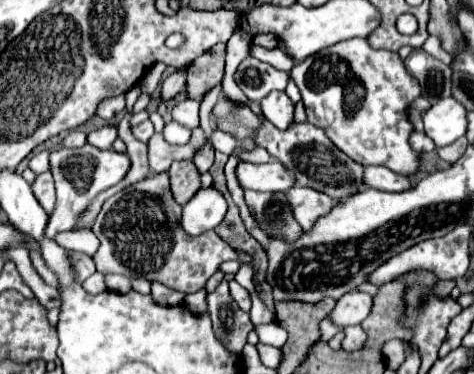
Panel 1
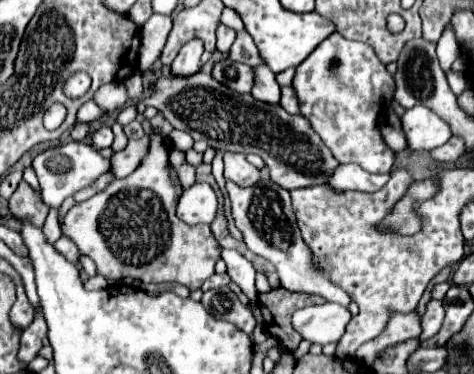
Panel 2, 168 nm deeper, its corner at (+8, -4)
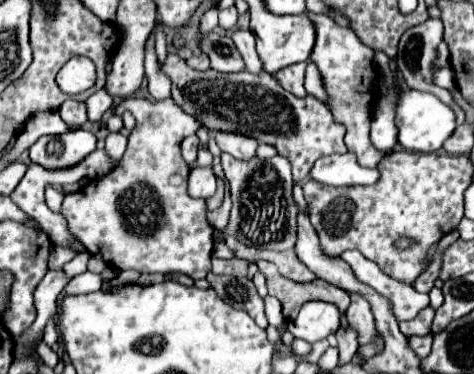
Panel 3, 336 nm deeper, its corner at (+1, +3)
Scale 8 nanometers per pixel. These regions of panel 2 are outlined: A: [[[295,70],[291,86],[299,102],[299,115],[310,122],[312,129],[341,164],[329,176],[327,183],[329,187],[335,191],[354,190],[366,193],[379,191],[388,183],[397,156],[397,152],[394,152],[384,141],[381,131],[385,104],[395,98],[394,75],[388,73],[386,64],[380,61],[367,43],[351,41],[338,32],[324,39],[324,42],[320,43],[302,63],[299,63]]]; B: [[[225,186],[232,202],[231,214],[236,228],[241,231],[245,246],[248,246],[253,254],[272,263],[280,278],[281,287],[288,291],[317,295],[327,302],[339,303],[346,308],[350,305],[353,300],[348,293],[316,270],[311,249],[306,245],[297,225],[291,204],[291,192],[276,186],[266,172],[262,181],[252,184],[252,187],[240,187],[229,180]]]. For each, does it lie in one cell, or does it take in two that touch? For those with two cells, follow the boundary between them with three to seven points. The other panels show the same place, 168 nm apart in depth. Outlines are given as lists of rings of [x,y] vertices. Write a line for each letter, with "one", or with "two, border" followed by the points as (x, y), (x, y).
A: two, border (341, 164), (355, 163), (370, 172), (388, 174)
B: one

